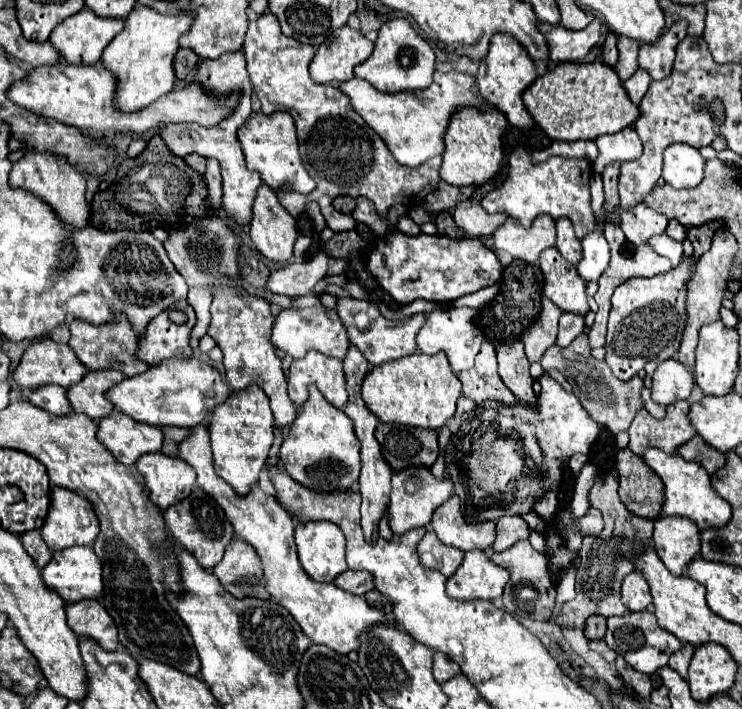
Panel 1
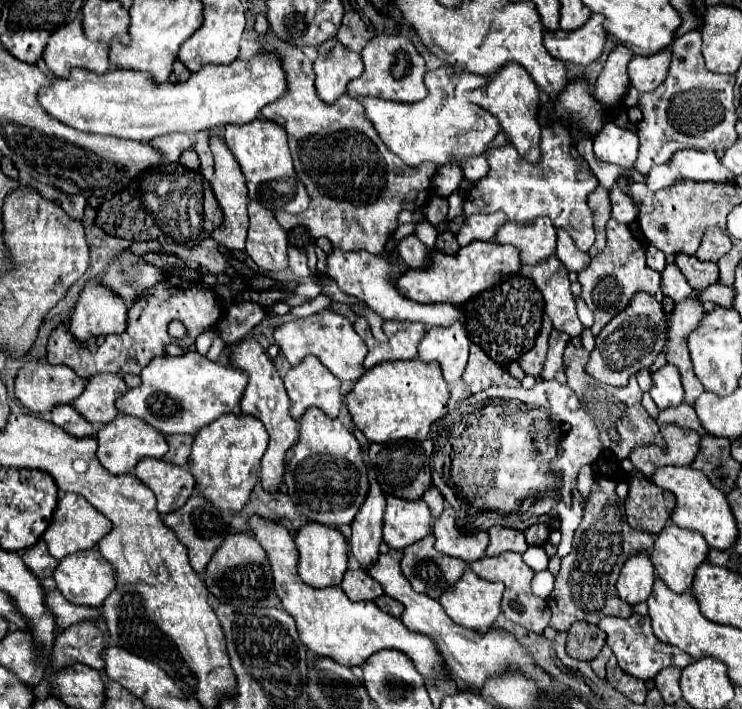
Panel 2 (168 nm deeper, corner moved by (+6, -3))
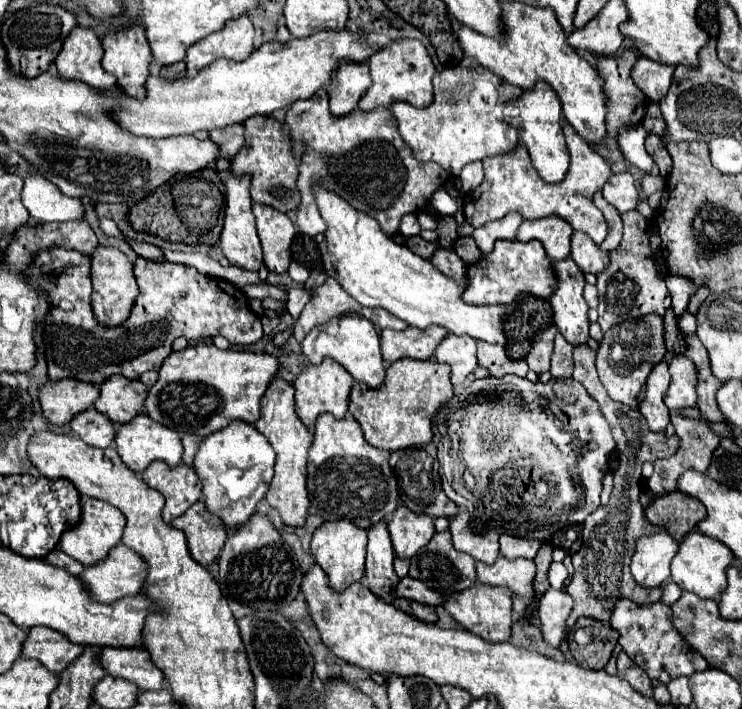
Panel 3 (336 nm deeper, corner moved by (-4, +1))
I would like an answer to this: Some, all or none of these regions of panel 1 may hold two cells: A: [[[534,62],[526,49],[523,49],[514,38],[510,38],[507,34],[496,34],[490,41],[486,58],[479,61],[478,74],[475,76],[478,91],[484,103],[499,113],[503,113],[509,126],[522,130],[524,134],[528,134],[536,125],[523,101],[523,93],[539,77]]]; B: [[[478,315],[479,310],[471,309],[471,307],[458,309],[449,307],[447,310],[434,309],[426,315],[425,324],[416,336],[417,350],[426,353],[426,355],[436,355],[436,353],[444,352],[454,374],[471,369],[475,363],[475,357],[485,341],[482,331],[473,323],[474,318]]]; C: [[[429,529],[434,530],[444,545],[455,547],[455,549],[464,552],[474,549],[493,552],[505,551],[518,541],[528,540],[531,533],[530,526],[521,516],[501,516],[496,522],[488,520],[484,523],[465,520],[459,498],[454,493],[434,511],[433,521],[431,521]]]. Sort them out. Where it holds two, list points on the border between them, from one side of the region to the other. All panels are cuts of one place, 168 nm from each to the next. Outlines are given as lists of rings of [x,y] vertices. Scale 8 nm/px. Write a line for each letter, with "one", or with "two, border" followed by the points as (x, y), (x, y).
A: one
B: one
C: two, border (495, 522), (495, 538), (489, 548), (490, 550)

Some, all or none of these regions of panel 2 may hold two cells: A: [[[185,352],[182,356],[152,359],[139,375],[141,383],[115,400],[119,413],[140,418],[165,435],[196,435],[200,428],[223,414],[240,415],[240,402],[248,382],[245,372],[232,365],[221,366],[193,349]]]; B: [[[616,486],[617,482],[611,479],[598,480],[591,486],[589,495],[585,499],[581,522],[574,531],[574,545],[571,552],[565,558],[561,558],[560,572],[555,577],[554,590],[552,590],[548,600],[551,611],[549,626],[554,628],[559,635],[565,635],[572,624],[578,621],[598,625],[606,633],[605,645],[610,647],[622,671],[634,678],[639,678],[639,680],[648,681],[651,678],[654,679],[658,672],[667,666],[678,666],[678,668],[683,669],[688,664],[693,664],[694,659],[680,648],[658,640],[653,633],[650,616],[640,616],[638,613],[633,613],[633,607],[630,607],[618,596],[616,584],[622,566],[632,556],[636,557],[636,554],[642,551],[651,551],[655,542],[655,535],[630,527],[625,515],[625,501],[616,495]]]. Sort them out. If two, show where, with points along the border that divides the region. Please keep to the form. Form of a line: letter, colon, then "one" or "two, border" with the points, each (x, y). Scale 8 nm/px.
A: one
B: two, border (632, 612), (624, 618), (606, 615), (598, 624)

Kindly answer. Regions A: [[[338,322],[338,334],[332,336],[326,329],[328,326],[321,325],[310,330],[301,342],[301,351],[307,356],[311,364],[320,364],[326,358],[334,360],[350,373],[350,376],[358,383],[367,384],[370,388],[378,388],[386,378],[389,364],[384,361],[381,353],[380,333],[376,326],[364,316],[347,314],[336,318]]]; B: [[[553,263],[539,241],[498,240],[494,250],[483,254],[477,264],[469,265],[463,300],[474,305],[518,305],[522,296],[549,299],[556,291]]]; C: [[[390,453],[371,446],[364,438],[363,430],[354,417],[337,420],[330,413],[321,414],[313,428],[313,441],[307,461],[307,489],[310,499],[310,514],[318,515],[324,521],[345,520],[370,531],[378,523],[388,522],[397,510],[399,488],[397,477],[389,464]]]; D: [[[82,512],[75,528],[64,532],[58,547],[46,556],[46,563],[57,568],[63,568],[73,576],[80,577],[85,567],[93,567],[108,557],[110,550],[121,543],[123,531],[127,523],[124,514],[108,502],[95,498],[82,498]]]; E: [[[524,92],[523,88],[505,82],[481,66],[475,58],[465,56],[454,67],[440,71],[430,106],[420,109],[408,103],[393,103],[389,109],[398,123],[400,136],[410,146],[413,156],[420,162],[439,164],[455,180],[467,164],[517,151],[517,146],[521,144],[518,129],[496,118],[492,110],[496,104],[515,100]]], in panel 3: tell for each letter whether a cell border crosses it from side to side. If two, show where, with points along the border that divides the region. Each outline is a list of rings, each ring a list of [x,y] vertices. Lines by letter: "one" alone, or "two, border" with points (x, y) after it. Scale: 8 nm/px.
A: one
B: one
C: one
D: two, border (58, 546), (71, 557), (84, 567)
E: one

